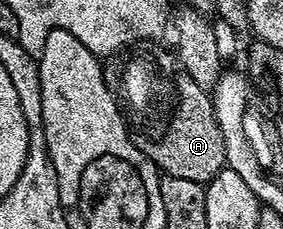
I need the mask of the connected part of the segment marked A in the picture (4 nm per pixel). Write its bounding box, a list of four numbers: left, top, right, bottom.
[145,74,227,185]

